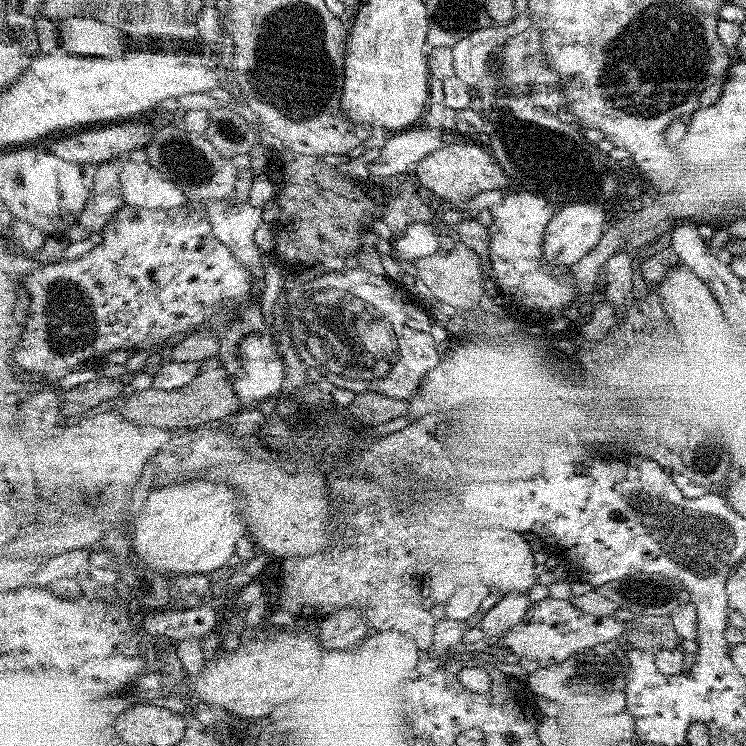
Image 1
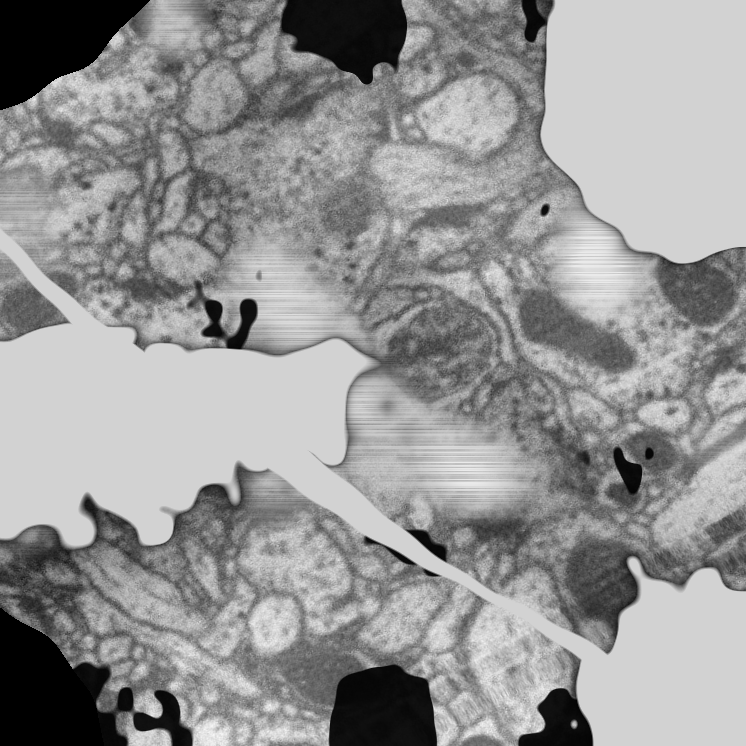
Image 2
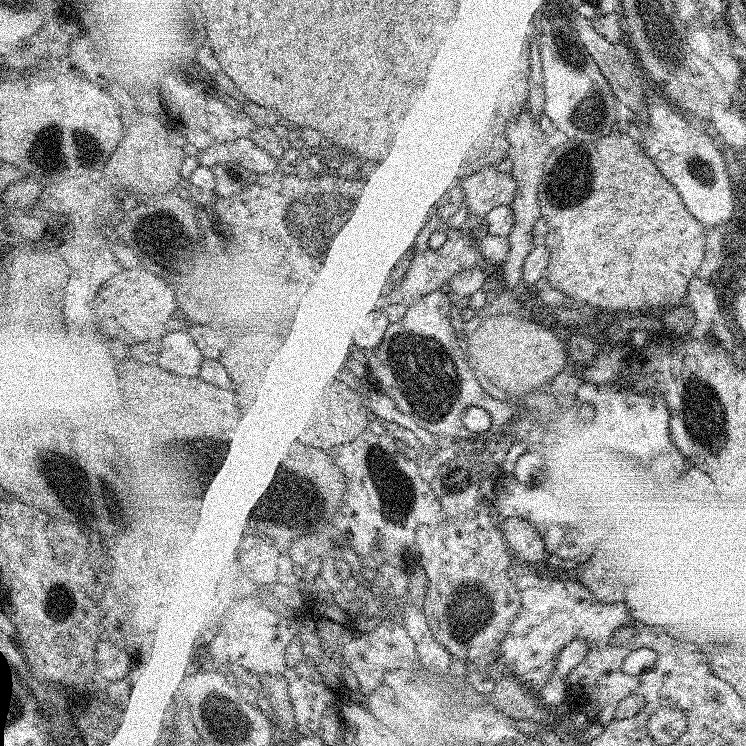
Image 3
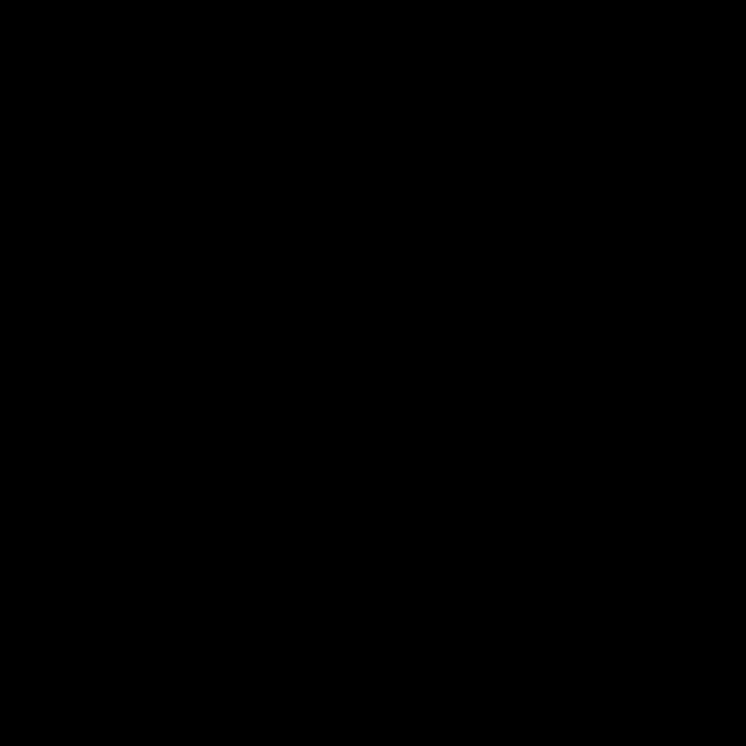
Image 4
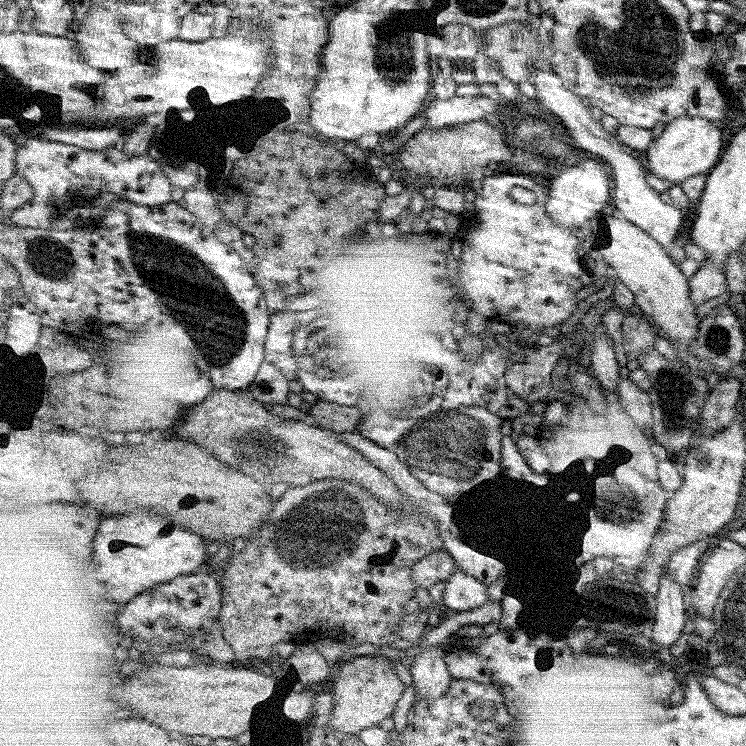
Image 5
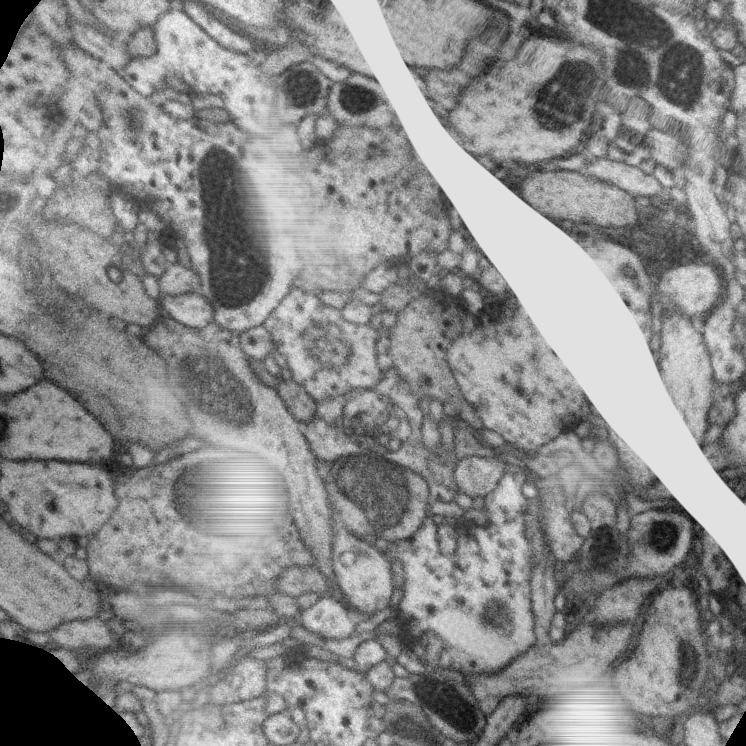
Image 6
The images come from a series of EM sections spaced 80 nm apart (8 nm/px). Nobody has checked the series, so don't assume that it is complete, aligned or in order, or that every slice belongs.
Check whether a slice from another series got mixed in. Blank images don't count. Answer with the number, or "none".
3

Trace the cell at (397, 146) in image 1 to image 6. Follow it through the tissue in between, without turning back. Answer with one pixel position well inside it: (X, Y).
(638, 183)

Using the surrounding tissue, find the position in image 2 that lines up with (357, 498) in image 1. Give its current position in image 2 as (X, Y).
(344, 224)

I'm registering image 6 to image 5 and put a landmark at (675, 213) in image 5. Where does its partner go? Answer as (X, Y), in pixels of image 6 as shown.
(745, 367)

